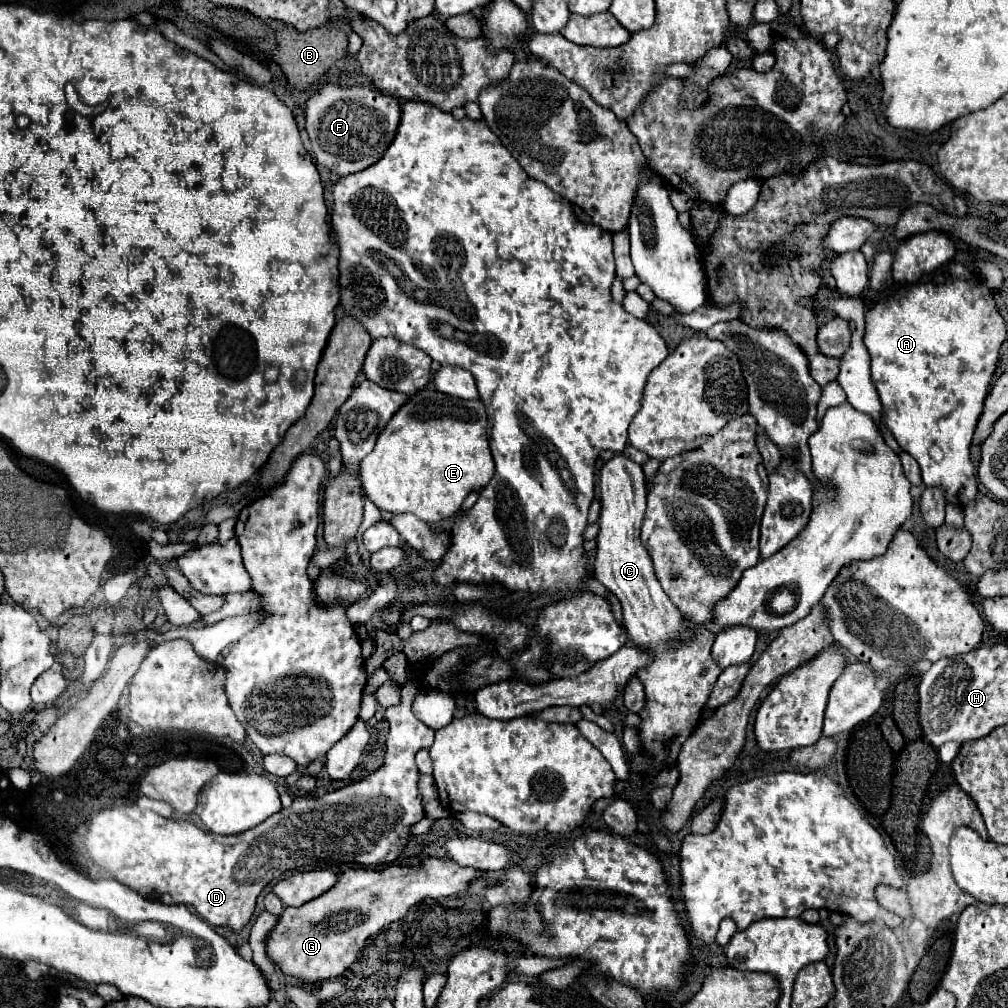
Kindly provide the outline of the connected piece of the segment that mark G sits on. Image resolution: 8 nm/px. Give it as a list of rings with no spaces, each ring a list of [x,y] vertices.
[[[437,857],[427,859],[419,867],[349,867],[339,875],[339,881],[327,893],[307,901],[301,907],[285,907],[277,919],[277,925],[265,939],[267,957],[283,971],[283,975],[305,983],[323,983],[335,979],[359,959],[369,937],[385,929],[389,923],[401,919],[411,905],[423,899],[461,895],[479,875],[481,871],[457,867],[453,861]]]

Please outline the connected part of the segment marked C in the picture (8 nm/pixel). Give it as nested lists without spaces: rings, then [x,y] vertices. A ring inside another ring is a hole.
[[[623,451],[615,453],[613,459],[601,467],[599,487],[603,511],[599,517],[601,531],[597,535],[597,557],[593,563],[595,577],[621,601],[623,623],[627,625],[629,639],[641,647],[663,647],[663,643],[673,637],[673,631],[681,627],[681,613],[661,589],[653,573],[651,557],[639,539],[647,503],[643,467]]]

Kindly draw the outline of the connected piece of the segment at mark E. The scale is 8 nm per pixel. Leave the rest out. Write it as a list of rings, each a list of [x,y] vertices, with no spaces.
[[[433,387],[409,397],[409,401],[393,415],[387,427],[377,439],[377,447],[361,461],[361,485],[365,495],[381,509],[389,513],[413,513],[425,523],[435,523],[455,515],[469,491],[481,489],[493,477],[495,463],[487,437],[487,411],[481,401],[465,401]]]

